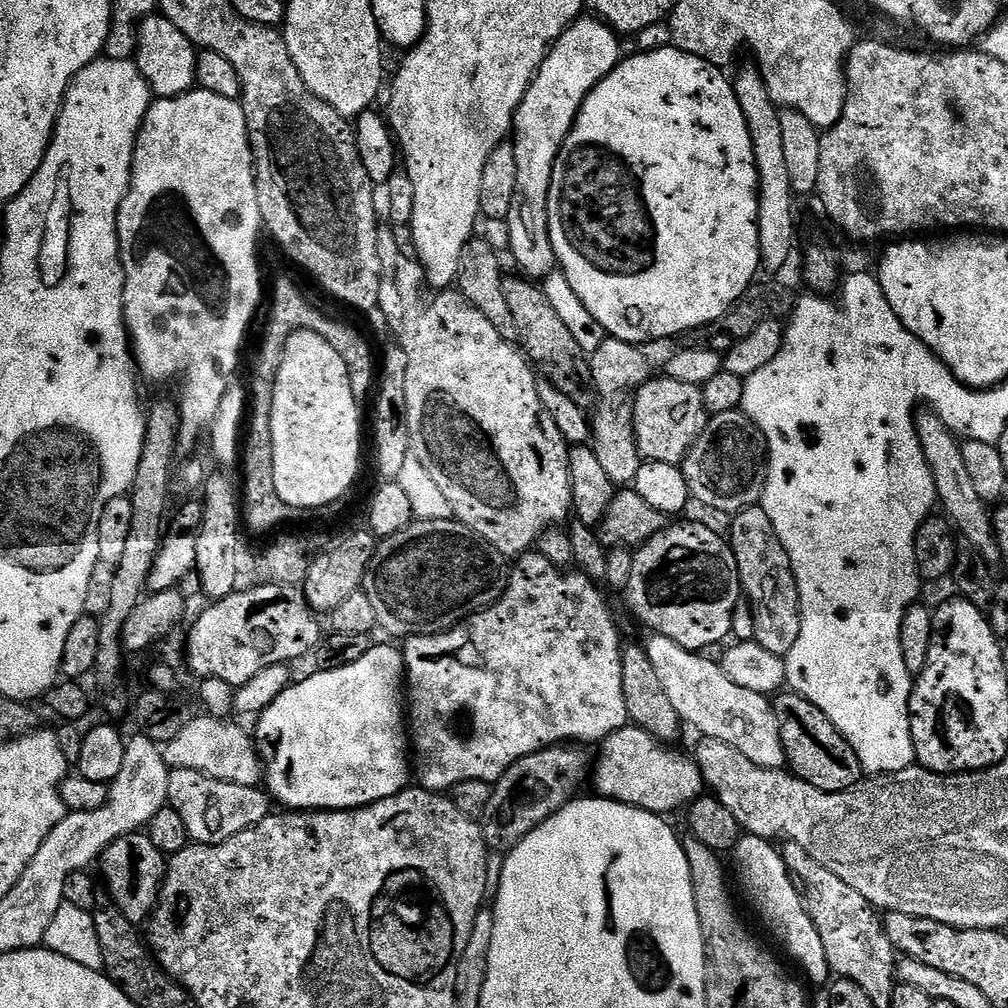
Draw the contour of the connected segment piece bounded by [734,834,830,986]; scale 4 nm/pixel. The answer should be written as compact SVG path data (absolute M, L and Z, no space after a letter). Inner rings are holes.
M741 835L734 853L740 884L744 887L745 894L752 899L757 914L768 923L769 930L784 943L785 950L796 959L797 966L814 983L827 985L830 969L826 948L822 946L822 938L818 938L818 930L806 910L804 898L792 879L792 873L788 871L781 849L776 847L773 841L764 840L761 836Z

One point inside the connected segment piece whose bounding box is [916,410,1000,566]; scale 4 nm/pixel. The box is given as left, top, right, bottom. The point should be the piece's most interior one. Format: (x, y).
(955, 491)

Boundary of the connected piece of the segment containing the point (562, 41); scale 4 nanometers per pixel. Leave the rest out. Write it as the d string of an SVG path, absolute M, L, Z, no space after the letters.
M581 15L552 43L548 56L512 119L518 182L516 201L512 203L512 212L507 219L510 252L521 268L519 271L528 278L548 277L557 267L554 246L548 233L548 195L554 162L580 113L582 102L590 90L594 90L594 86L598 86L598 82L614 71L621 61L617 33L603 20L589 16Z

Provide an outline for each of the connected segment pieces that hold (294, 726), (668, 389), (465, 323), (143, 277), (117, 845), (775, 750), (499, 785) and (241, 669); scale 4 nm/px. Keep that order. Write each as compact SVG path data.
M381 642L362 654L358 662L350 662L350 666L313 673L305 680L297 679L289 684L255 721L254 739L269 797L288 810L343 810L366 808L382 798L403 792L410 784L410 732L406 727L403 651Z
M653 378L637 388L632 398L632 425L636 445L645 461L683 465L684 455L704 432L709 419L710 413L704 405L704 393L699 384Z
M381 226L378 230L378 258L380 259L378 312L381 312L381 314L384 315L385 322L392 327L393 332L400 336L400 340L398 340L399 347L404 348L408 355L408 369L406 370L406 422L410 426L410 442L412 443L410 450L417 454L418 458L421 459L422 465L425 466L427 474L430 474L435 485L438 486L438 489L442 490L443 497L446 498L447 502L449 502L452 507L452 515L455 519L459 520L460 523L465 524L470 530L474 530L474 534L478 534L485 542L487 542L487 544L497 548L501 557L508 558L508 556L512 556L511 558L519 558L523 556L525 552L537 547L540 535L542 535L546 529L563 525L563 520L566 519L567 516L571 517L574 512L572 507L572 479L570 478L570 466L568 465L570 445L564 440L562 434L558 430L558 426L554 424L554 419L546 415L543 404L539 400L538 376L535 376L537 373L534 371L533 365L530 363L528 357L524 355L523 351L521 351L519 347L513 346L509 341L504 340L502 334L498 334L498 330L491 325L490 320L482 314L482 310L478 310L474 307L459 290L440 290L435 294L432 294L432 297L427 300L427 298L424 297L424 292L426 293L424 267L420 264L419 260L416 259L415 255L408 255L404 253L402 249L398 249L397 245L394 243L394 234L392 233L391 227Z
M203 90L184 92L181 96L165 96L153 99L148 107L144 125L136 139L134 162L132 163L132 181L126 198L116 215L116 233L120 243L120 261L124 271L124 324L128 328L128 339L132 345L132 355L139 375L145 381L153 380L164 384L167 380L180 383L180 444L192 444L200 435L205 435L211 425L214 414L218 414L218 402L222 394L234 382L232 376L240 364L240 347L244 344L244 335L252 324L252 315L260 304L260 260L256 257L256 243L264 228L262 210L258 204L258 186L256 185L256 160L252 156L252 143L246 126L246 114L240 100L222 98Z
M143 831L132 832L106 846L98 861L99 868L103 887L104 884L108 887L108 896L112 899L109 901L131 924L143 925L160 903L160 887L166 875L166 857L158 850L158 846L154 846L154 842L150 842Z
M652 634L649 637L646 647L650 663L653 664L654 670L658 674L662 690L666 690L670 703L673 704L674 710L678 710L681 721L687 727L689 724L690 727L697 728L701 732L699 734L701 737L726 742L726 746L734 746L734 750L746 754L746 758L750 758L750 762L754 762L758 766L785 767L786 757L782 734L778 730L778 718L774 718L774 710L769 697L754 694L754 690L745 690L742 686L734 686L734 682L730 682L730 678L726 678L726 674L720 669L719 664L706 662L705 659L699 658L698 652L686 650L665 636Z
M557 746L543 748L540 752L530 754L514 766L510 766L492 784L490 802L482 817L484 838L493 849L507 850L513 848L530 830L542 826L564 804L581 795L580 787L590 780L590 756L580 746Z
M259 585L256 588L241 587L234 594L230 594L226 598L209 603L207 606L209 608L193 622L192 629L188 632L188 664L192 667L192 672L196 675L196 678L218 678L227 684L239 686L246 682L250 682L250 678L254 678L254 674L259 674L261 670L266 670L266 666L293 662L292 660L298 659L299 656L306 655L308 651L309 655L309 653L320 646L320 641L322 639L322 631L320 632L321 617L313 611L303 591L301 591L299 587L292 587L290 585Z

